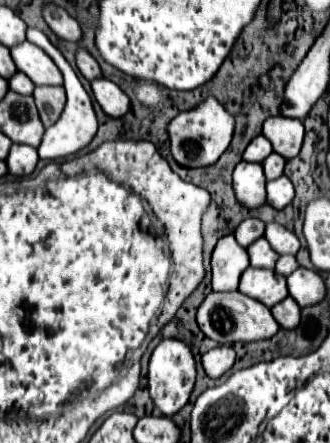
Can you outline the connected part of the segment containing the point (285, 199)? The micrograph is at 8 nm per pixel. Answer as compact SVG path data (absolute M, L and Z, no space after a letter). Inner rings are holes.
M279 176L273 182L267 182L267 204L277 210L283 210L293 200L293 184L287 176Z

